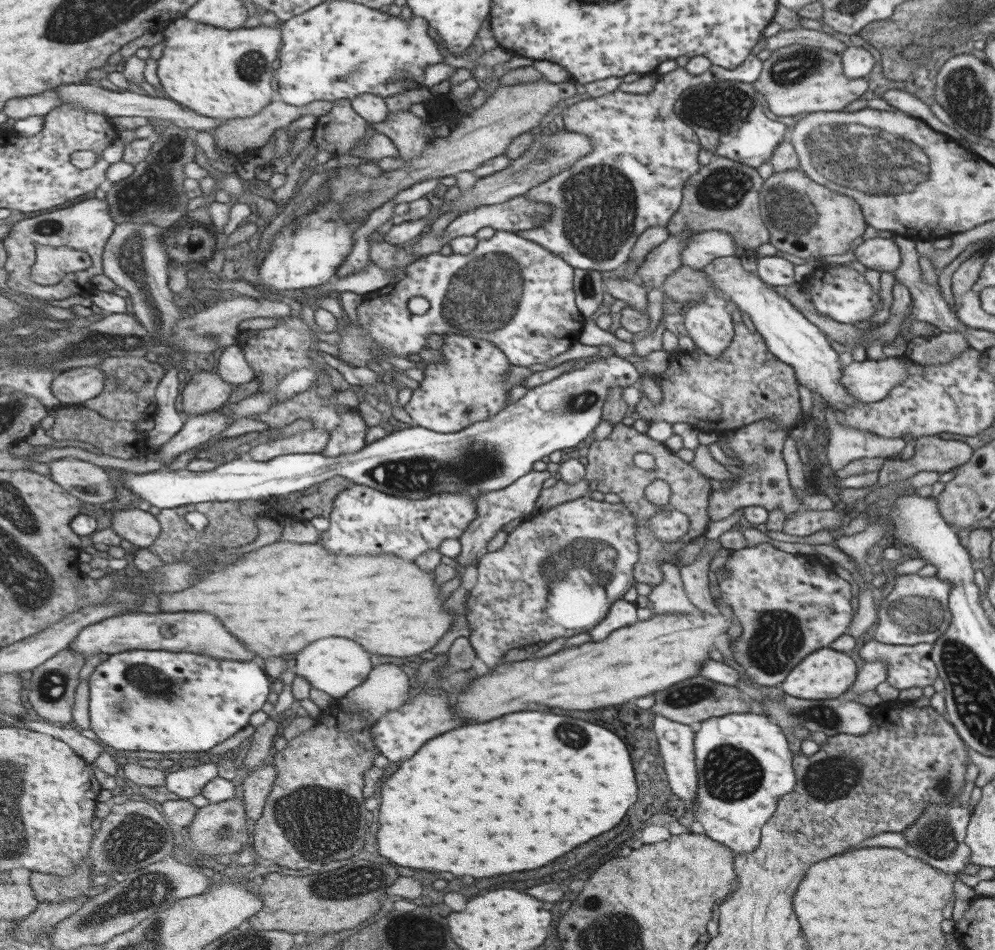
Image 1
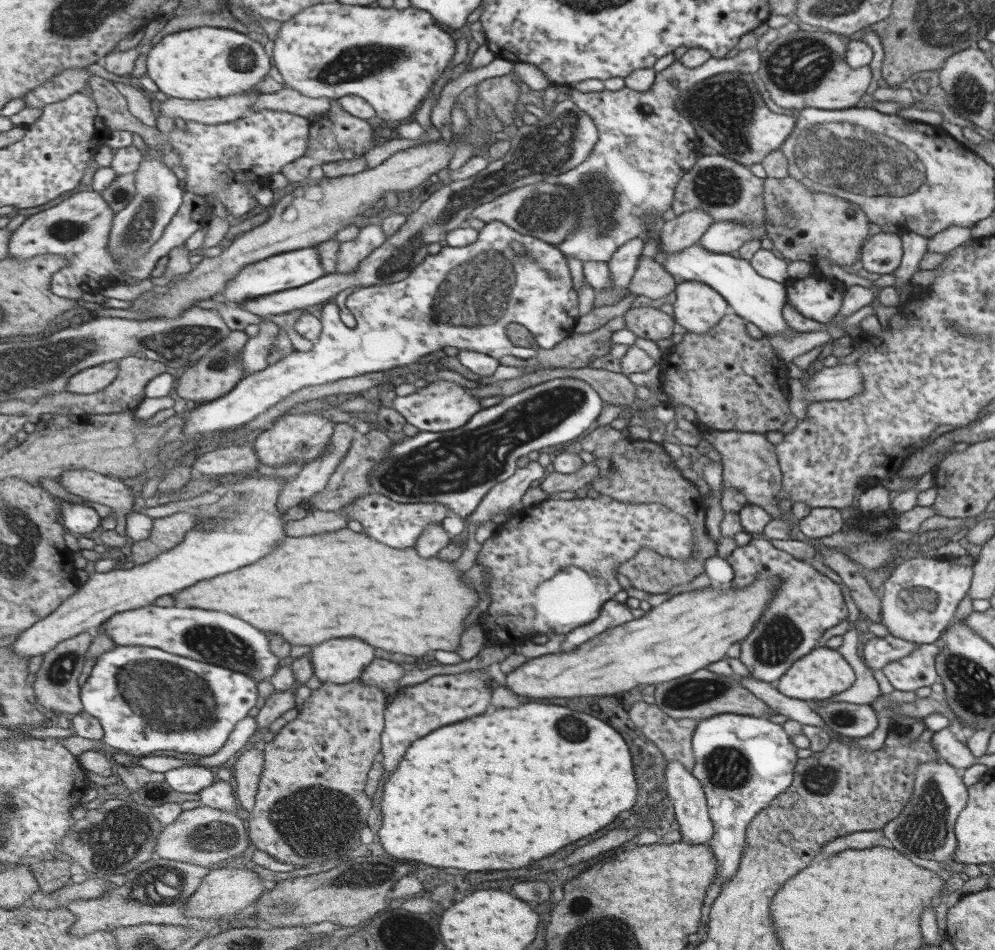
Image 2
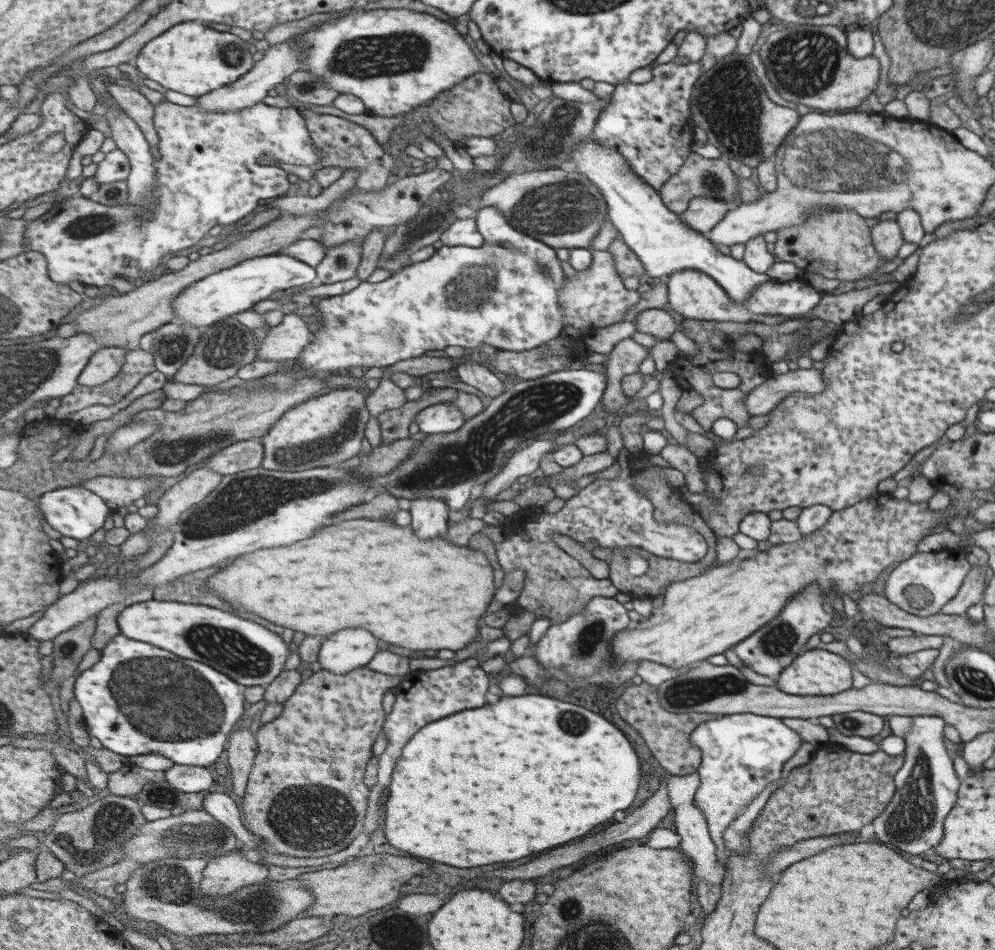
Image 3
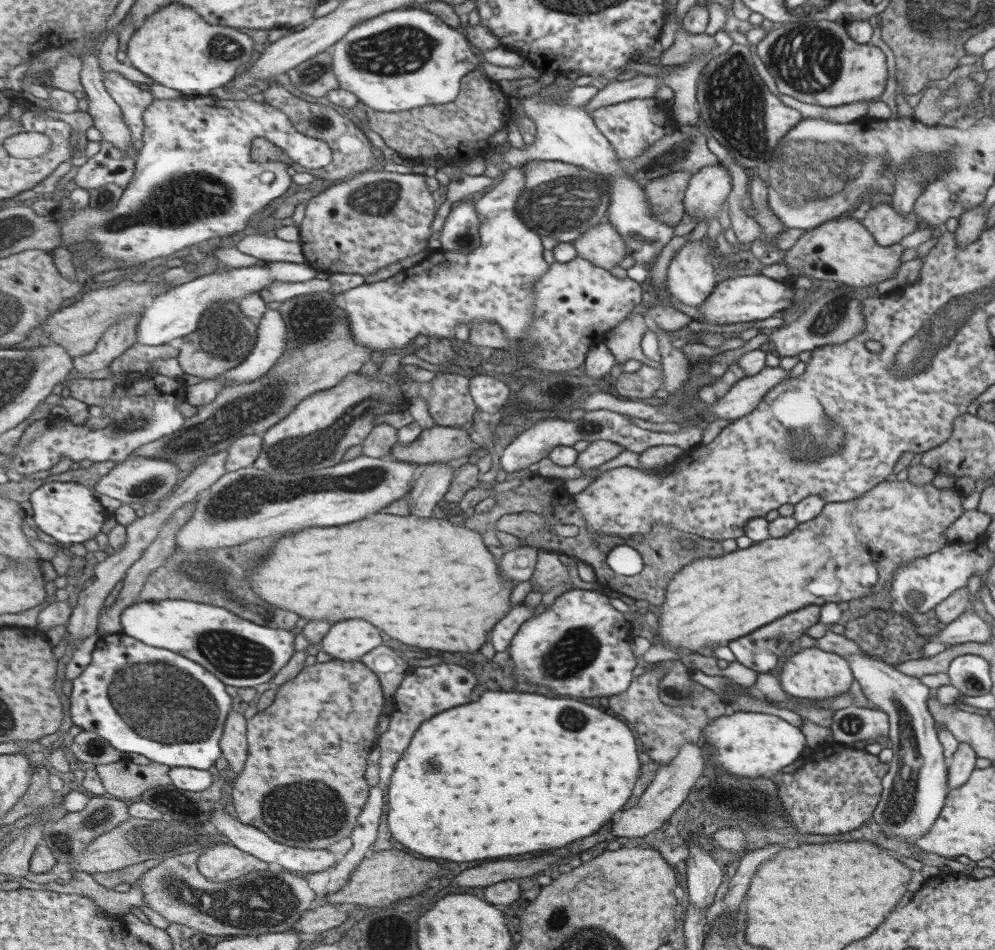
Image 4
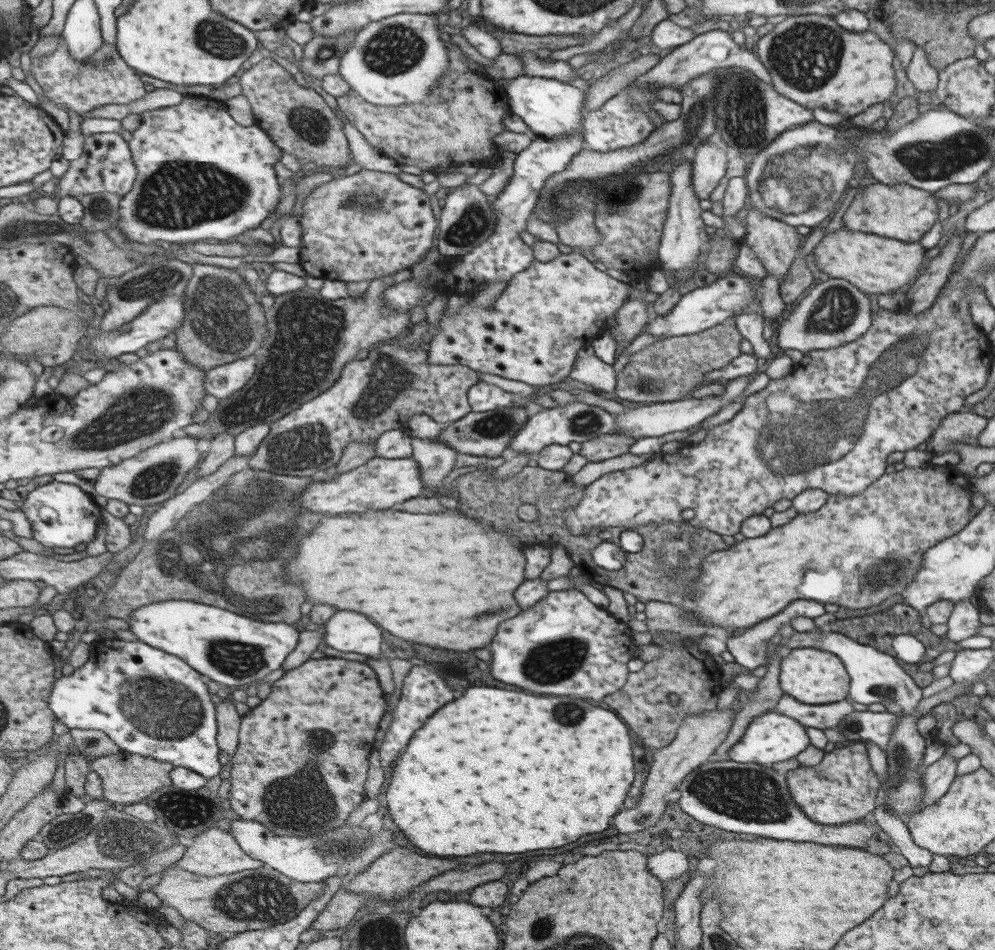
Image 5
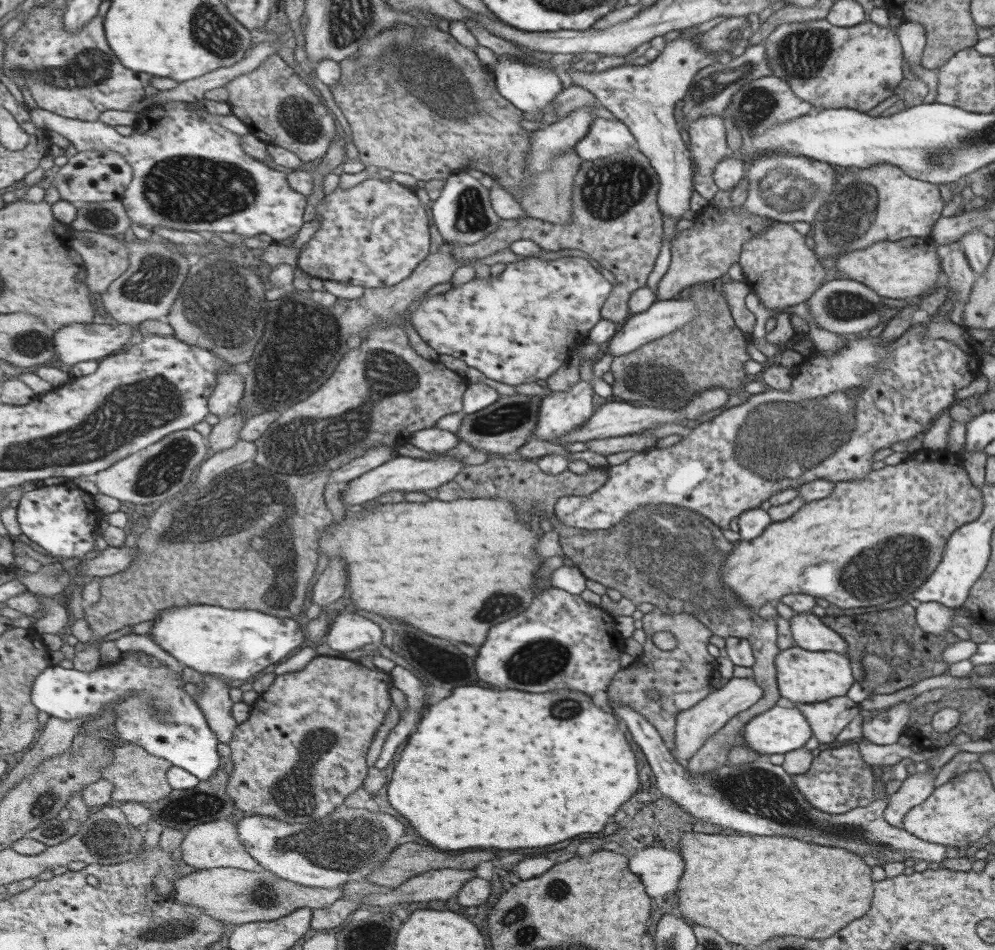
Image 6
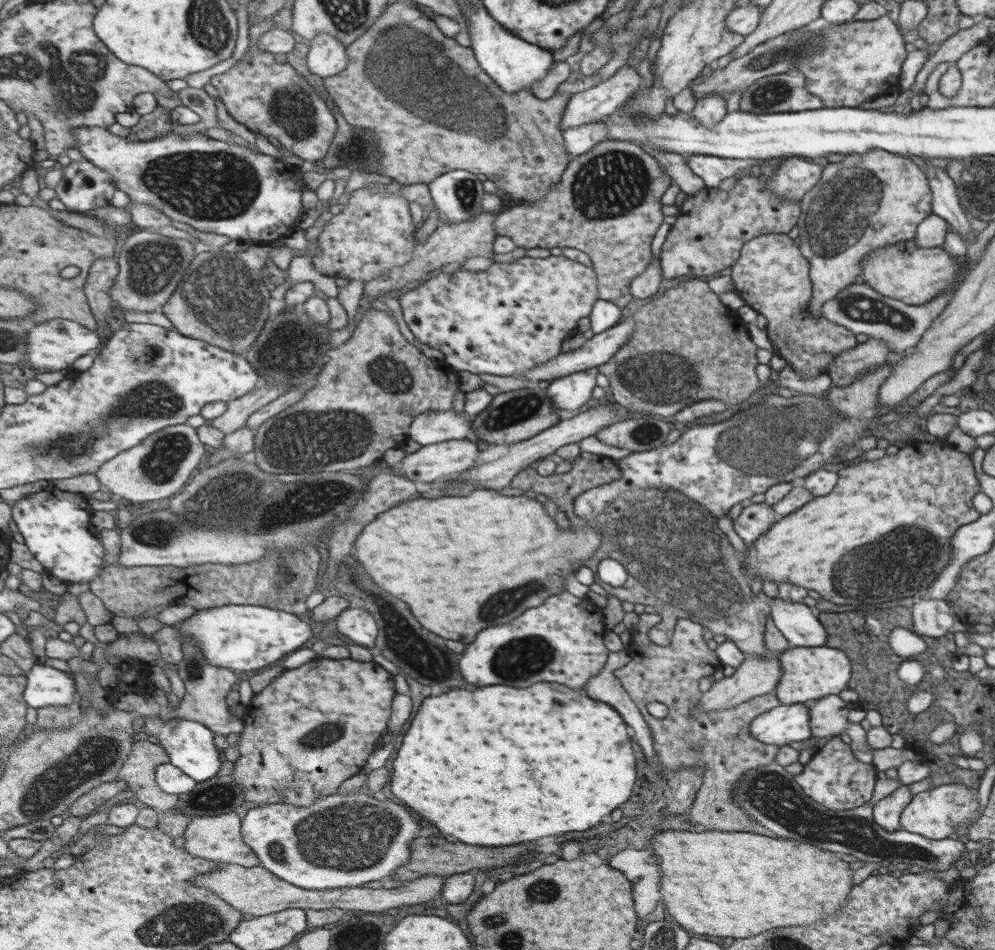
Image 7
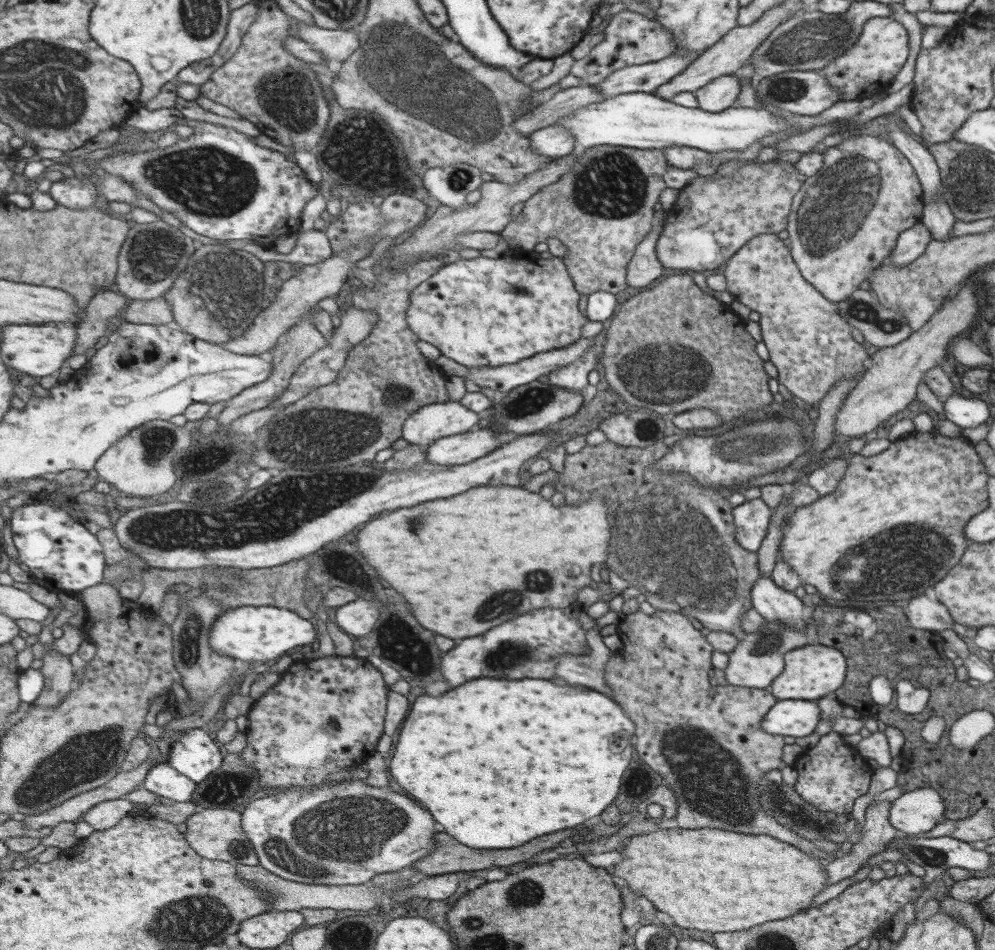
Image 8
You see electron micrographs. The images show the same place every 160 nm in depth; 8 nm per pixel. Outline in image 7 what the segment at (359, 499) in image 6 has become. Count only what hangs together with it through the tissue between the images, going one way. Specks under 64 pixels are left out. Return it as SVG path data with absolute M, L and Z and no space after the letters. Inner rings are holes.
M467 439L429 443L395 464L396 474L411 481L443 482L471 468L478 453L476 441Z

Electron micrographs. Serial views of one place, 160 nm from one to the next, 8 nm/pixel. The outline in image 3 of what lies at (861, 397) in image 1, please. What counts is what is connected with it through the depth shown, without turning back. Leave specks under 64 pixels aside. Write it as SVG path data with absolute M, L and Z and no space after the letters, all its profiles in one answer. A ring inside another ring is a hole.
M819 369L787 370L783 374L769 373L766 382L752 388L744 396L744 405L750 416L768 414L790 394L819 394L826 382Z

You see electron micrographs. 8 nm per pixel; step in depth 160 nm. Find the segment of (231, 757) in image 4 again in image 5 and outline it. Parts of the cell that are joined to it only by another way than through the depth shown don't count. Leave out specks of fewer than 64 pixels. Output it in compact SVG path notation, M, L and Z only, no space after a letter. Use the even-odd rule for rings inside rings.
M224 694L222 696L223 702L217 704L218 745L231 757L234 757L239 748L243 716L237 712L231 696Z

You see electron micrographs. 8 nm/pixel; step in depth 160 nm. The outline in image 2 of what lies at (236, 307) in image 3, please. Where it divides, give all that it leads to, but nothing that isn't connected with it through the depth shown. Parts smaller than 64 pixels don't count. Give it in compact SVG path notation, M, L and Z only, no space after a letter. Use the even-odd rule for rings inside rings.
M301 248L301 250L270 256L246 266L239 274L235 274L236 277L228 282L224 290L213 296L213 300L223 304L240 305L241 302L249 302L249 300L255 300L254 298L305 286L326 274L317 248Z

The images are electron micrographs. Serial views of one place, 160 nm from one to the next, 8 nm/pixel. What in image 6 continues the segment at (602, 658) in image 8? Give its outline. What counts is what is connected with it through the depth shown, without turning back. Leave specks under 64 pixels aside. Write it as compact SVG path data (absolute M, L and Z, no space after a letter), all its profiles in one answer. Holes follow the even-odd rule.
M608 699L610 708L625 722L633 742L643 750L657 790L663 797L671 799L687 814L720 828L731 828L741 834L755 836L789 836L807 840L821 846L844 848L859 856L872 856L885 862L903 862L907 858L917 862L927 860L940 863L947 848L942 844L931 844L919 840L900 827L890 825L882 816L886 806L883 798L863 807L853 808L843 814L821 812L813 808L799 793L793 776L767 759L743 764L725 764L707 774L690 775L672 757L669 748L661 740L655 728L629 706Z

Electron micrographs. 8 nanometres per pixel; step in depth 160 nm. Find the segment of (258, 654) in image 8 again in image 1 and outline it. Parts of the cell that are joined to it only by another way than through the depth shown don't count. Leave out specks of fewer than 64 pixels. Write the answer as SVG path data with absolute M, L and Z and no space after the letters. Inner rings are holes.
M125 612L83 629L74 643L70 645L75 653L81 653L86 658L103 654L119 654L127 650L143 650L143 648L163 648L171 652L203 652L209 656L219 656L219 660L257 660L265 666L265 660L257 658L249 652L227 628L213 616L205 612L169 612L169 614L135 614Z

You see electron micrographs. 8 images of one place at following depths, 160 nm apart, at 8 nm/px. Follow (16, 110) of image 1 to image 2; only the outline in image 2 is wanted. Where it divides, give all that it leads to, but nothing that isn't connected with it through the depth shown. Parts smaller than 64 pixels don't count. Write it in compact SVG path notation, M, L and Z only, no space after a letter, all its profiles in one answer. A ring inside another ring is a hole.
M74 68L59 72L58 76L47 80L24 96L26 106L44 110L50 104L61 102L72 94L81 92L81 88L87 86L90 77L86 70Z

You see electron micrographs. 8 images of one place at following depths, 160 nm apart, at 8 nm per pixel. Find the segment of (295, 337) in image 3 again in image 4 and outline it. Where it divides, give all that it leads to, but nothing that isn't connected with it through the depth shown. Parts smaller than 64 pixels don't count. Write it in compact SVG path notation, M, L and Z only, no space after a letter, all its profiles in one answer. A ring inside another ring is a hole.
M267 310L258 324L258 342L255 350L243 364L224 372L218 378L227 378L223 387L239 382L255 382L277 364L288 345L288 326L280 312Z

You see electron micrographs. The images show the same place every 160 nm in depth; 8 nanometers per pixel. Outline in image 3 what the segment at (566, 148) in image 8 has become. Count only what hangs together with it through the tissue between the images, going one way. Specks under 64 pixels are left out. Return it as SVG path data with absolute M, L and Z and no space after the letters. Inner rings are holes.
M669 61L652 67L652 79L645 84L625 82L616 85L599 111L589 136L593 142L618 152L633 173L656 192L677 173L689 154L693 128L687 126L687 130L679 130L669 118L669 108L671 96L689 96L693 82L697 82L702 73L700 68L699 61L680 64Z

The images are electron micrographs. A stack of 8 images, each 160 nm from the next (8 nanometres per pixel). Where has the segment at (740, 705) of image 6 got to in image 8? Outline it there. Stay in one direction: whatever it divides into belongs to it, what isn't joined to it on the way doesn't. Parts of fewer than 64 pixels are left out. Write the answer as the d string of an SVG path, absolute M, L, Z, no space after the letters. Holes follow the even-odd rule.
M770 620L765 621L765 626L761 628L759 632L751 632L751 633L746 633L746 636L742 638L741 640L738 641L737 647L728 654L727 656L727 665L726 668L723 670L723 673L725 674L725 679L724 679L724 684L730 685L730 686L735 686L735 687L746 687L746 688L751 688L751 689L765 689L768 688L769 685L771 685L771 681L775 679L775 677L779 677L781 675L781 672L783 671L784 668L784 663L783 663L783 656L787 653L790 652L791 650L800 648L801 646L807 645L807 634L805 633L805 622L804 622L804 628L792 628L792 626L786 626L786 624L779 624L778 622L771 622Z

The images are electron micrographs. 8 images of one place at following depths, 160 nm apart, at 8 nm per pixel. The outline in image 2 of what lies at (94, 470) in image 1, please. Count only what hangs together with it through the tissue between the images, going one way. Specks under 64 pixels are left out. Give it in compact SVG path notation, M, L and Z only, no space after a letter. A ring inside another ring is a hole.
M87 469L65 471L59 482L67 491L85 501L107 505L116 514L115 532L120 536L128 534L126 516L133 510L135 496L127 484L119 478Z

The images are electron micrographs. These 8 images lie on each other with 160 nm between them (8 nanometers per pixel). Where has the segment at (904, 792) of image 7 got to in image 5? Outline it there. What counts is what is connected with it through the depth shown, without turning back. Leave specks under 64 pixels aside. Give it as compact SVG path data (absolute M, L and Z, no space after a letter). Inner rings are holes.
M943 755L931 765L923 768L922 778L919 780L923 786L920 808L933 804L949 789L949 785L953 783L953 779L956 777L957 761L949 755Z

